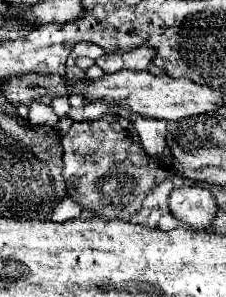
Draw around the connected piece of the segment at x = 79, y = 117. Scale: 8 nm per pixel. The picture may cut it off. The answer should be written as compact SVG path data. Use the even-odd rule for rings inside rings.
M91 101L91 105L83 105L81 109L69 109L67 117L75 123L79 121L95 121L101 119L105 113L111 113L111 109L107 109L107 105L99 105L99 101Z

